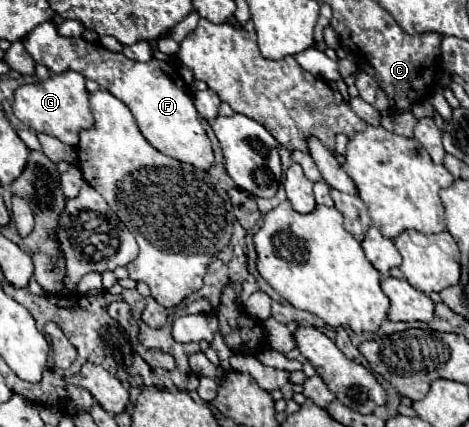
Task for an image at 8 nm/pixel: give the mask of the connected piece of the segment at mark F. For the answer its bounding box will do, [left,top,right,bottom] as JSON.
[25,22,215,170]

